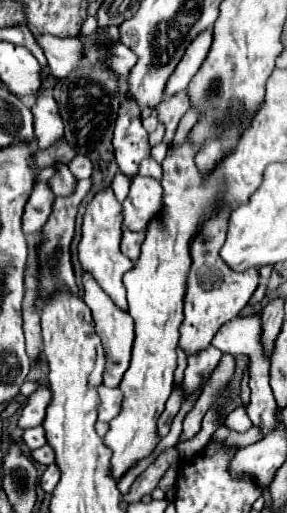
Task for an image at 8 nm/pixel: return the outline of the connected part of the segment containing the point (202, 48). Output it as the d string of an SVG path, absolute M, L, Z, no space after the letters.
M209 31L199 33L195 37L195 41L189 45L189 49L185 51L185 57L181 59L181 63L177 65L173 75L169 77L169 81L165 85L165 97L171 97L171 95L179 93L181 89L187 89L187 85L199 71L201 63L205 61L209 47L211 47L211 33Z

